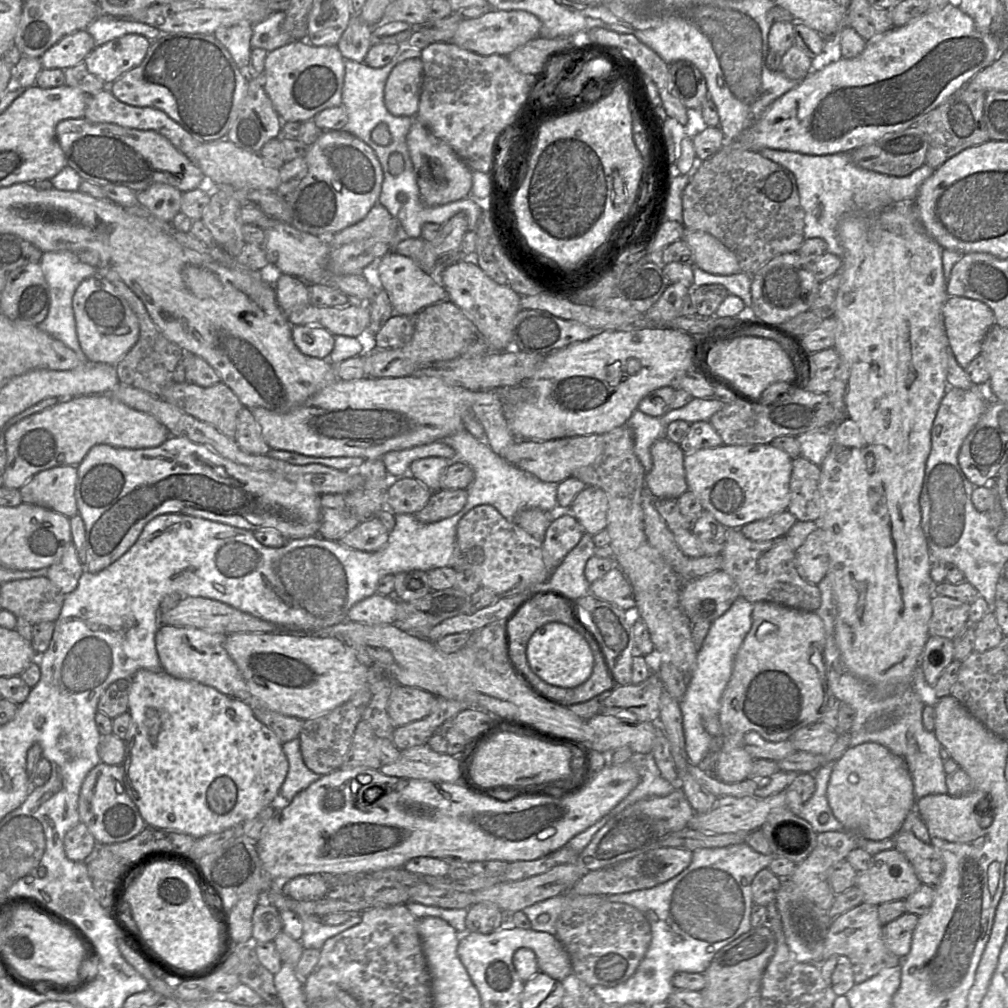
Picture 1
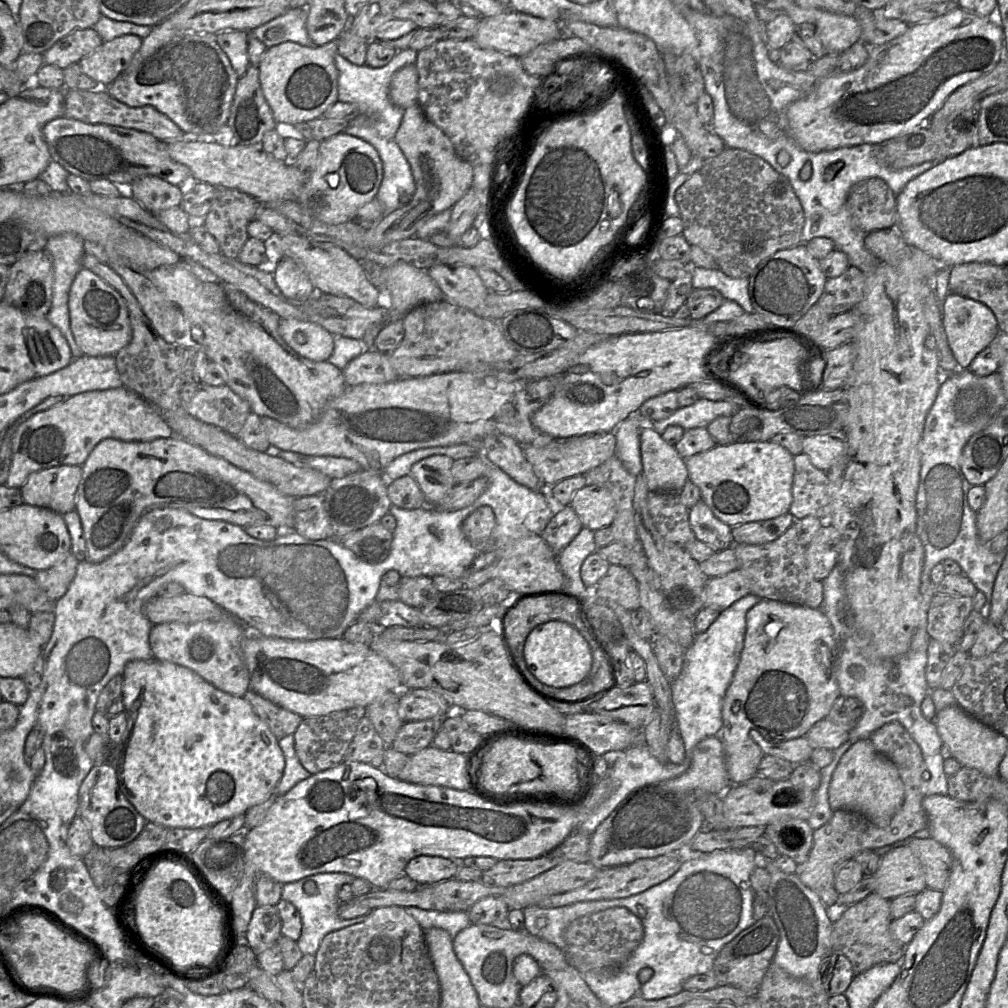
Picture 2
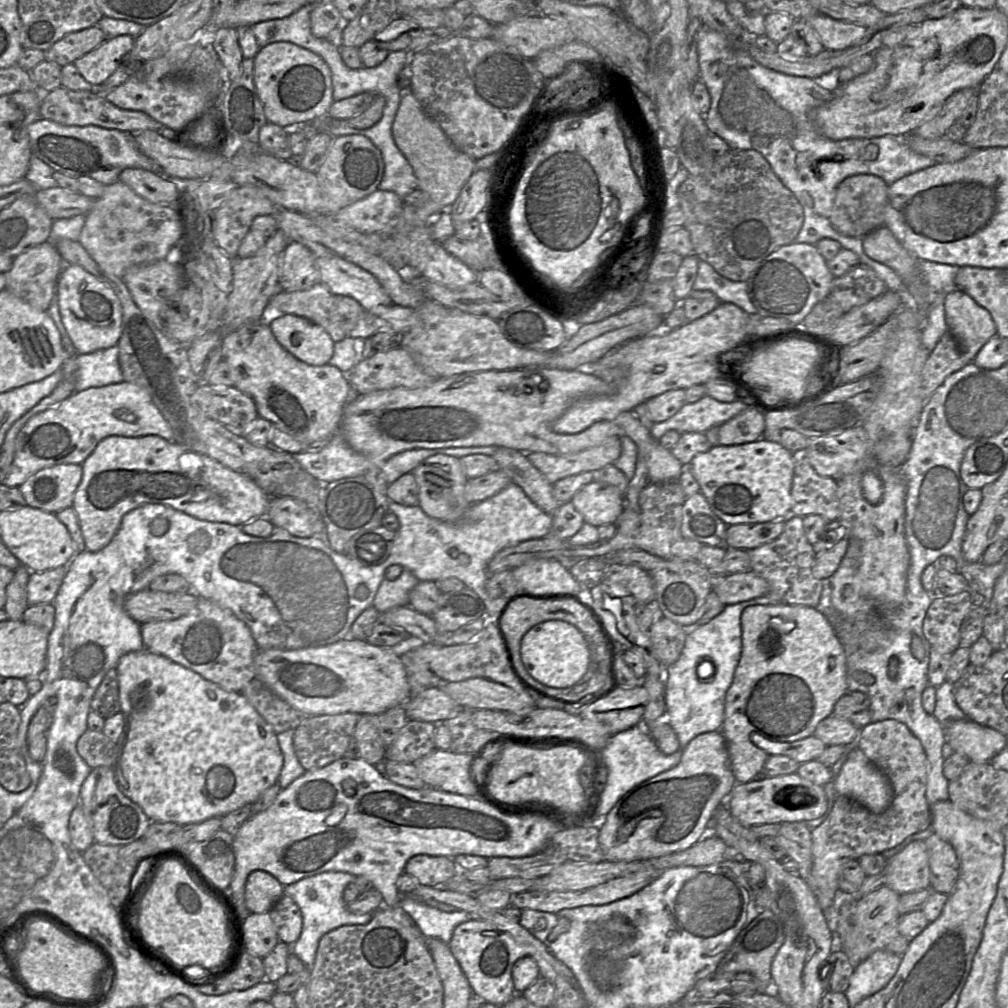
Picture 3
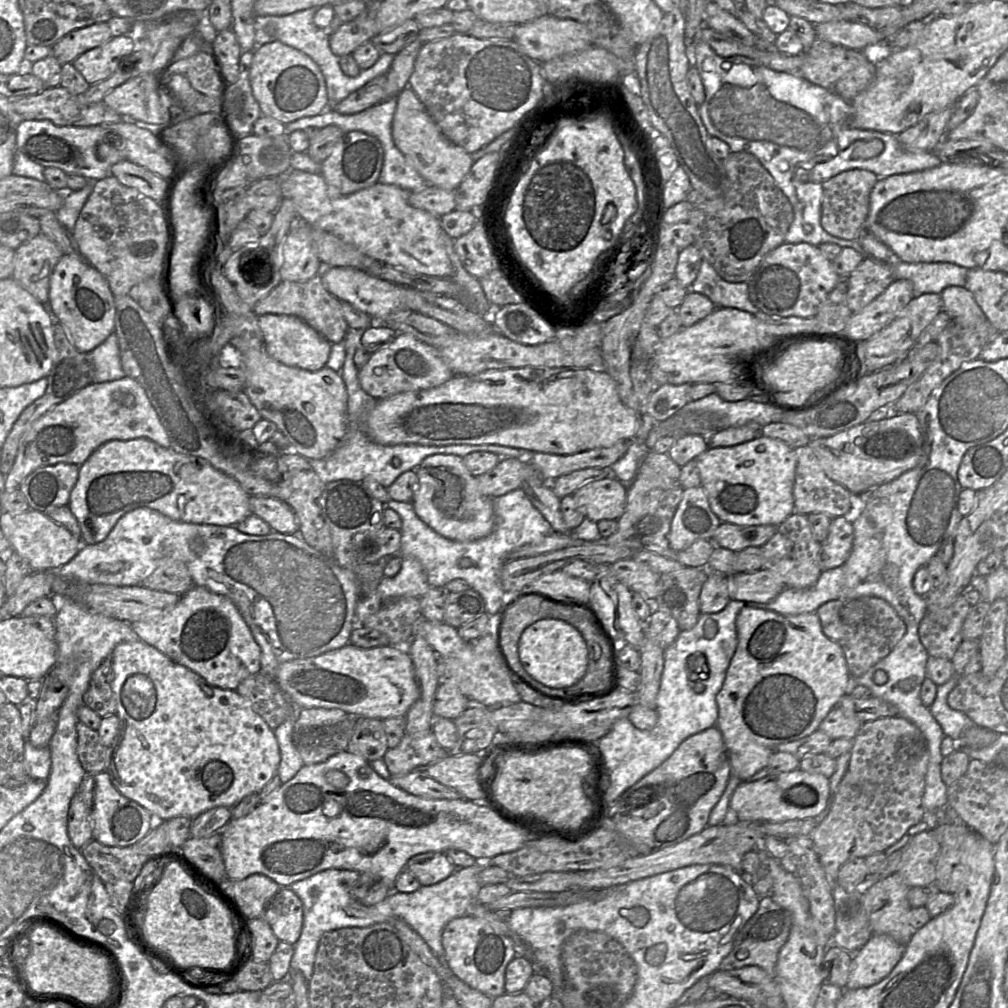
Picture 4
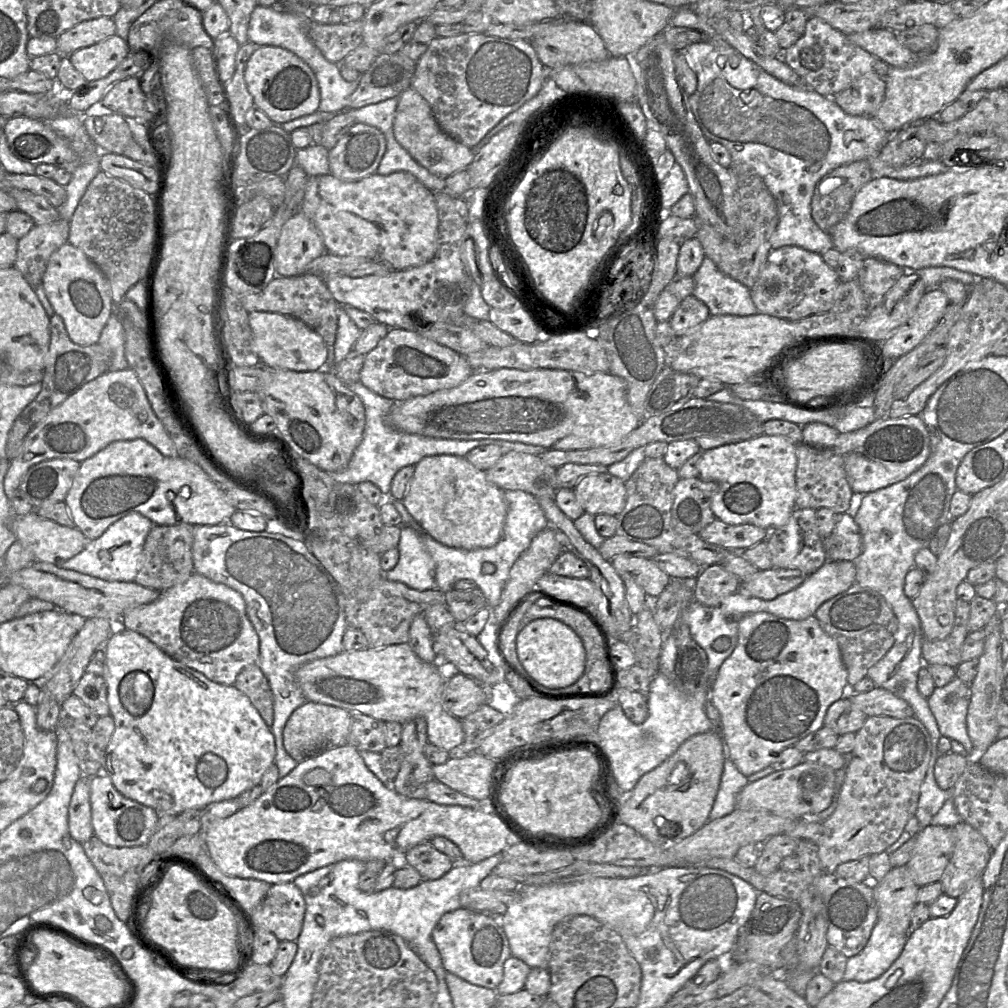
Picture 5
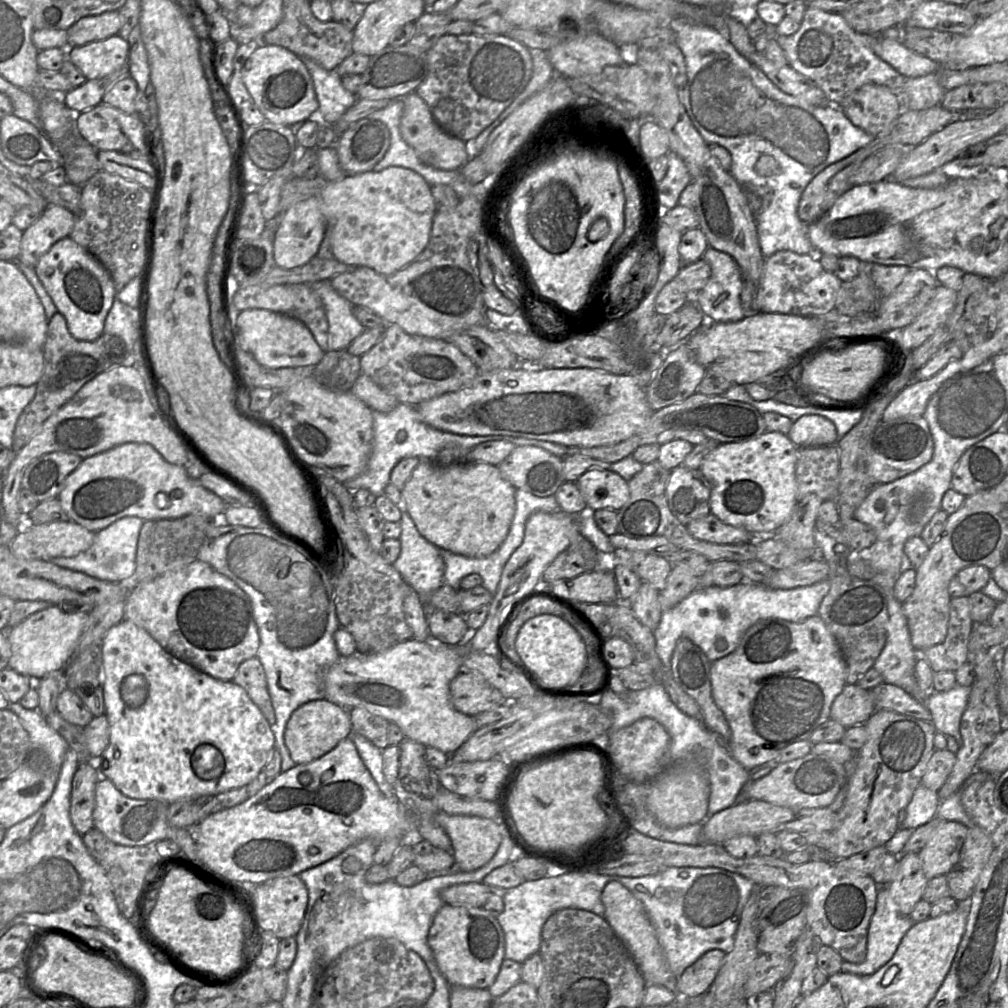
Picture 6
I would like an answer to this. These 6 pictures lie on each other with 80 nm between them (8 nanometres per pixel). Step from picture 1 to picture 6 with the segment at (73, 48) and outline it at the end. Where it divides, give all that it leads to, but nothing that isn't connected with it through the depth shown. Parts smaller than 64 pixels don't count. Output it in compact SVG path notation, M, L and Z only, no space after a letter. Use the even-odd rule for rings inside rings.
M119 11L84 17L67 30L69 47L83 46L118 35L121 27L122 17Z

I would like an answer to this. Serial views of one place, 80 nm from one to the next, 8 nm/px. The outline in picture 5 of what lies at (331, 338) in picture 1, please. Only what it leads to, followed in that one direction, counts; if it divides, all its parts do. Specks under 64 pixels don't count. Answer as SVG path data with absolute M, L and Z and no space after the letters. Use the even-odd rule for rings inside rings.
M273 312L249 313L253 335L253 350L261 364L273 369L309 372L323 370L328 357L328 345L321 335L299 319Z

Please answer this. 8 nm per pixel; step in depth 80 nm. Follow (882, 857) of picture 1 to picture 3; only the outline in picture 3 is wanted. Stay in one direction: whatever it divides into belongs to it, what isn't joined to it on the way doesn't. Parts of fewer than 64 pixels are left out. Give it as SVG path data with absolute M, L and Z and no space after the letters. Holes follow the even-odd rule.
M916 840L887 860L886 884L899 895L930 888L931 871L925 841Z

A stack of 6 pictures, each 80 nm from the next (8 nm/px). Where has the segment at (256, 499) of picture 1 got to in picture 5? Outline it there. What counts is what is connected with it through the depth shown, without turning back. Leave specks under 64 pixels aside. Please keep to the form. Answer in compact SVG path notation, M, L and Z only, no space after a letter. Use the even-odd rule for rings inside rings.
M140 438L114 441L82 461L65 503L75 526L88 541L99 538L111 524L133 512L149 518L154 525L216 525L229 523L230 517L236 511L226 500L220 487L201 467L186 459L166 457L148 441Z

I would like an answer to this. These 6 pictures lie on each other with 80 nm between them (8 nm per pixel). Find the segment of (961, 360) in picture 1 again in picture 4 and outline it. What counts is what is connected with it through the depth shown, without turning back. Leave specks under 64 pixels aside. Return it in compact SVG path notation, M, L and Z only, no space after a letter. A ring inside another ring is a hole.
M948 286L941 292L942 309L962 326L974 328L987 320L972 293L964 286Z

